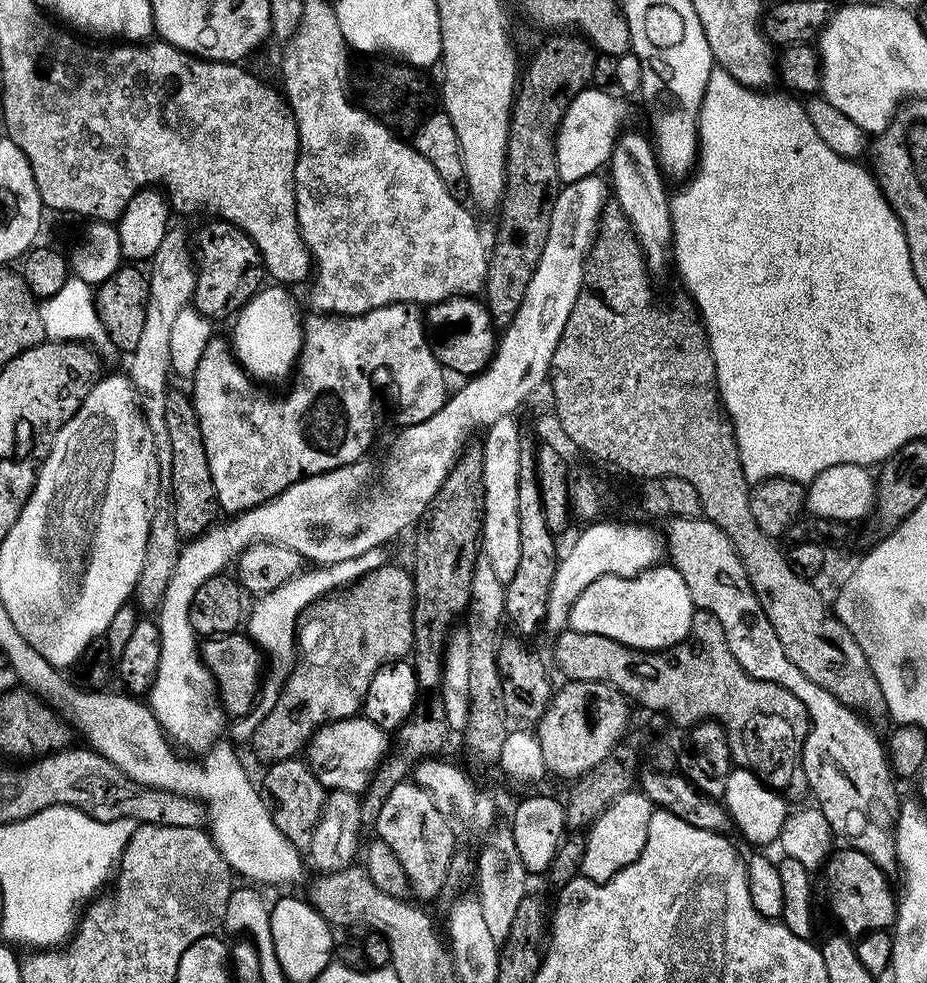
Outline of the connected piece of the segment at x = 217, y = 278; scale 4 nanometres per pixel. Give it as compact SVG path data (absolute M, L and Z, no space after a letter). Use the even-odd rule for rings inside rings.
M217 219L216 224L200 232L200 241L195 241L194 256L198 261L194 307L212 322L223 316L231 317L240 311L255 296L252 291L252 252L260 253L258 246L236 224Z

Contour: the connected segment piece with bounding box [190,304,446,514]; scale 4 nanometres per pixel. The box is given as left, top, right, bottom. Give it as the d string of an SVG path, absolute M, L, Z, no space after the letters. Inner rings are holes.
M391 304L382 306L378 310L370 310L361 316L334 316L331 314L312 314L312 317L303 321L304 345L300 351L300 358L296 362L294 375L287 385L288 393L281 400L275 400L264 392L259 392L257 381L249 376L236 359L229 341L213 338L205 348L201 361L198 362L196 375L190 380L192 390L190 397L197 410L198 422L201 423L202 441L205 442L206 461L209 462L210 476L214 482L214 490L219 507L228 514L239 514L256 504L263 504L266 500L273 500L279 492L286 490L294 482L298 482L303 476L313 476L319 472L329 472L335 468L341 468L347 464L363 461L364 451L372 444L372 435L376 432L376 412L372 407L376 404L376 392L385 392L401 425L417 424L426 418L433 416L444 405L446 391L444 392L445 369L436 361L436 353L430 340L424 337L426 333L426 320L421 309L414 304Z

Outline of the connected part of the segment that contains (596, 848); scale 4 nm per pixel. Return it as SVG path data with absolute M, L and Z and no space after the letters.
M643 791L624 792L613 801L604 812L600 813L591 827L587 829L588 841L584 844L584 857L580 860L579 871L593 884L603 884L614 878L630 862L642 854L642 846L646 846L646 834L650 834L650 818L654 805Z

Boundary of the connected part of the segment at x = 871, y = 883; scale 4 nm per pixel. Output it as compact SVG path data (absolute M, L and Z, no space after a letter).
M844 846L841 852L833 851L823 865L824 900L840 923L839 931L849 938L859 938L867 932L882 932L896 923L898 896L888 885L885 869L880 868L857 848Z

